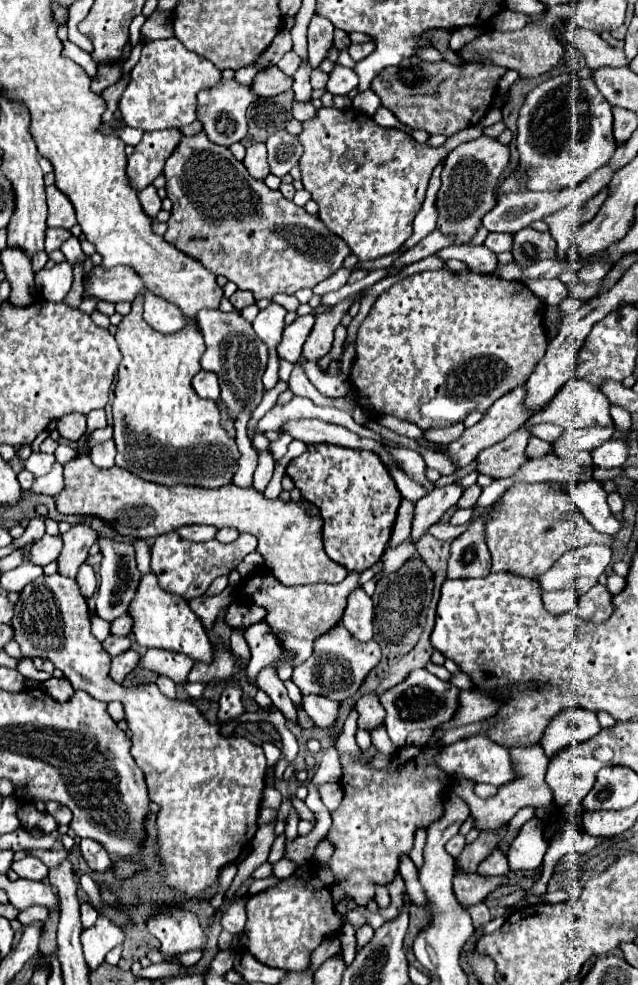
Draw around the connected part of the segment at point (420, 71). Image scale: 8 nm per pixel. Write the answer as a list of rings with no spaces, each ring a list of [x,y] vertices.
[[[420,58],[404,60],[400,66],[382,70],[372,80],[372,90],[380,96],[382,106],[388,108],[402,124],[410,128],[426,130],[428,134],[452,134],[474,126],[490,110],[490,104],[496,94],[496,84],[502,78],[506,68],[502,66],[476,66],[464,64],[454,66],[448,62],[426,62]]]

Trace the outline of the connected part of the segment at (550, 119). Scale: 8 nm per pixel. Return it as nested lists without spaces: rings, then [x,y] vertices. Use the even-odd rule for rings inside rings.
[[[558,74],[540,86],[536,86],[522,106],[518,118],[518,152],[522,166],[530,168],[526,174],[526,182],[522,182],[528,190],[558,190],[584,182],[594,170],[608,164],[616,150],[616,142],[612,136],[612,106],[598,92],[592,78],[578,78],[574,74]]]

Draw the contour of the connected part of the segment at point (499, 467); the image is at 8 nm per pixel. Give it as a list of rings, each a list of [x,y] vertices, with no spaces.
[[[520,428],[514,434],[510,434],[506,440],[498,442],[496,446],[490,446],[482,450],[476,456],[476,472],[486,474],[492,480],[502,480],[514,476],[520,466],[528,460],[526,446],[528,446],[530,430]]]

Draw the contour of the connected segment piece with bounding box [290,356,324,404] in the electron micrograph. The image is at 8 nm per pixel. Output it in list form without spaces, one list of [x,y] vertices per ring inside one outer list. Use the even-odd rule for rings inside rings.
[[[300,356],[298,362],[294,364],[294,370],[292,370],[292,376],[290,376],[290,390],[292,390],[294,394],[306,396],[306,398],[310,398],[314,404],[318,404],[318,400],[324,398],[324,396],[322,396],[322,394],[314,388],[314,384],[308,380],[308,376],[306,376],[306,372],[304,372],[304,368],[302,368],[302,362],[304,362],[304,360],[306,360],[306,358]]]

